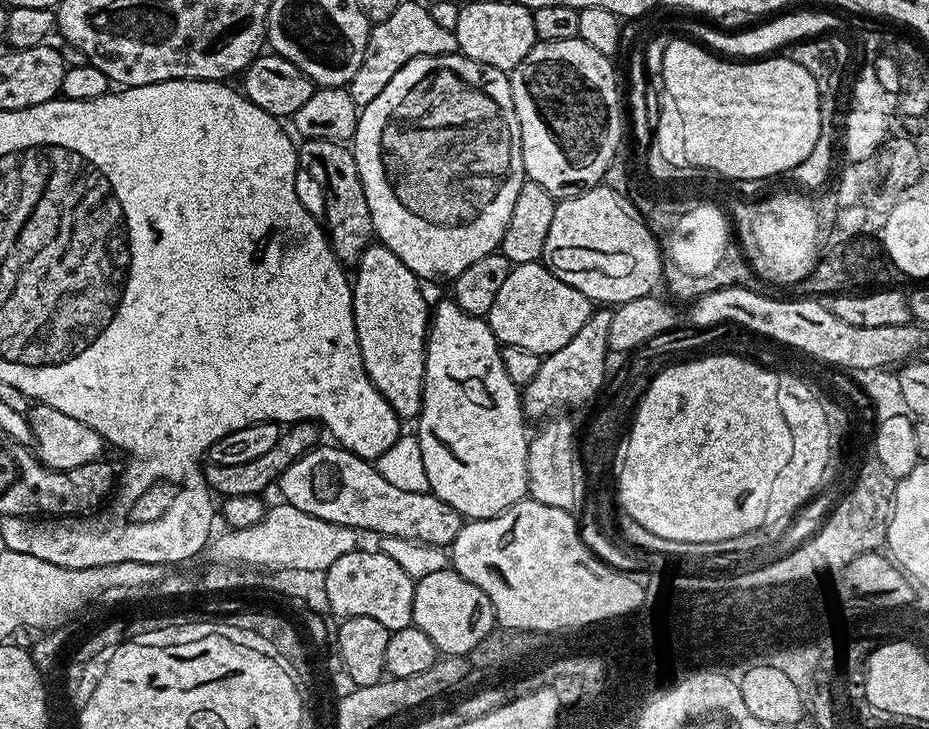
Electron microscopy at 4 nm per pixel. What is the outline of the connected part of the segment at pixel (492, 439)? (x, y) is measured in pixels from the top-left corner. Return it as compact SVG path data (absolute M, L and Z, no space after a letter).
M445 298L437 308L435 305L428 325L428 345L426 346L426 362L424 363L424 393L420 403L420 414L414 424L416 427L414 435L420 442L422 466L426 466L426 478L432 495L449 504L455 512L459 512L461 517L468 520L485 520L491 516L496 516L502 510L514 506L518 501L528 496L528 442L530 432L524 429L526 417L521 389L512 381L502 362L501 347L500 341L496 339L485 317L466 314L451 298Z

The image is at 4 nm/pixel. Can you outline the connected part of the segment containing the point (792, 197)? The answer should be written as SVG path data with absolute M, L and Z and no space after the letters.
M780 192L777 196L768 196L765 200L756 200L751 204L748 200L736 200L730 208L730 220L734 225L734 236L738 241L745 260L752 267L752 271L761 280L772 284L799 285L800 281L808 279L814 270L816 261L822 255L820 248L820 222L822 212L808 196L799 196L796 192Z

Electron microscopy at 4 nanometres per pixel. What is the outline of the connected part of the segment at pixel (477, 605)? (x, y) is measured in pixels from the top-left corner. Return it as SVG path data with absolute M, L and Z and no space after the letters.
M451 567L435 570L434 574L415 581L412 623L430 642L434 642L437 653L447 656L467 657L494 630L496 612L490 598L474 582L462 578Z

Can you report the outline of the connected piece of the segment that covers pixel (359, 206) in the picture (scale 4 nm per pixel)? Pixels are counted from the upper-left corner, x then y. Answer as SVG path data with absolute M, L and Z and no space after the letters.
M304 140L298 148L298 164L308 171L308 176L320 187L324 195L324 216L322 224L326 229L328 244L344 266L355 265L369 244L373 243L372 219L370 206L358 174L356 155L347 143Z

